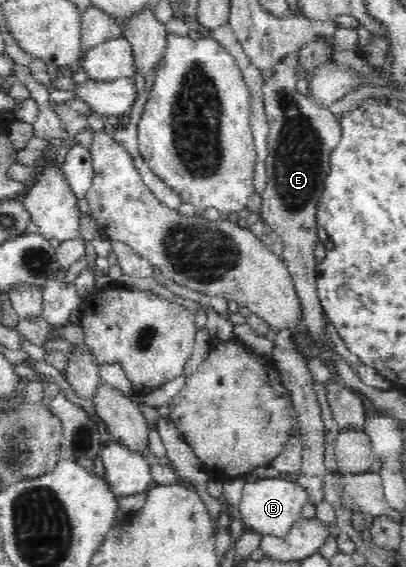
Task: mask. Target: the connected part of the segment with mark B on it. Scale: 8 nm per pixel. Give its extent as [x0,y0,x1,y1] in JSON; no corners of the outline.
[233,478,309,536]

